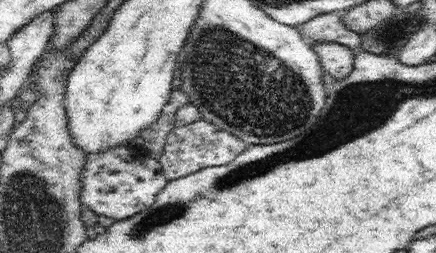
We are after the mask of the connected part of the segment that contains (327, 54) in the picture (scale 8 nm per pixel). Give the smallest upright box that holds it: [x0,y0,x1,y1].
[312,42,355,81]

